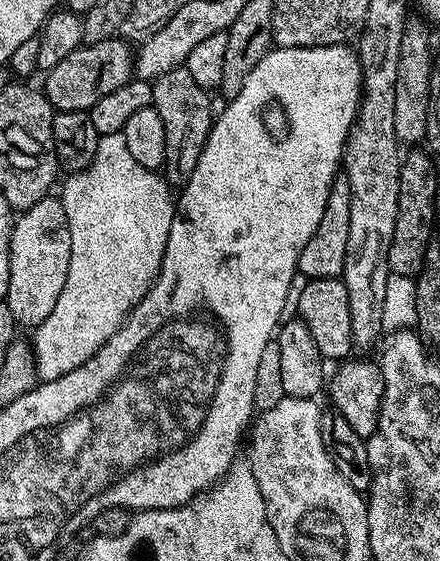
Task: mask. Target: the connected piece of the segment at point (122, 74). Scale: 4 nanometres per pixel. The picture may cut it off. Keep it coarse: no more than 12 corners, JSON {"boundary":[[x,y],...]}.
{"boundary":[[122,37],[88,43],[45,72],[55,112],[89,112],[134,75]]}

